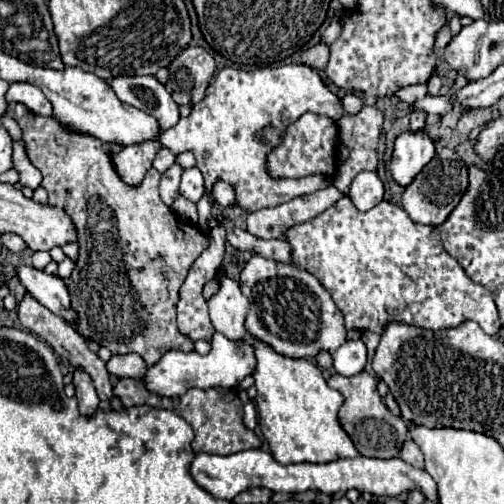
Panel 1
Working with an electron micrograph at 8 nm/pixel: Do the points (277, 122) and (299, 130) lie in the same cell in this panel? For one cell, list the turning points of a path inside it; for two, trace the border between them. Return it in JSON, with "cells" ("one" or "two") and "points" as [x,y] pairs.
{"cells":"two","points":[[272,150],[281,142],[283,132],[285,132],[287,126],[295,122],[297,118],[309,112],[322,114]]}

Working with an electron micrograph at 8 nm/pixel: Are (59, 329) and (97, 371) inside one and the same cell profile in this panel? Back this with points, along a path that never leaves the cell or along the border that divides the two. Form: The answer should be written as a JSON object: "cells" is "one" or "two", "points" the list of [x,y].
{"cells":"one","points":[[88,358],[93,370]]}

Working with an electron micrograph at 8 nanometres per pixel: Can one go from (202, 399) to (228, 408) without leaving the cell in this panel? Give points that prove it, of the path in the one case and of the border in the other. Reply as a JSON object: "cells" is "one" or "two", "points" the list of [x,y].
{"cells":"one","points":[[214,408]]}

